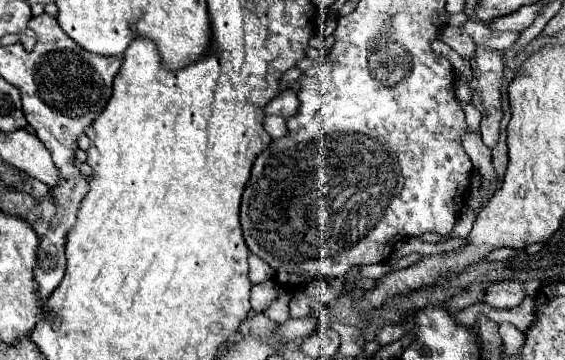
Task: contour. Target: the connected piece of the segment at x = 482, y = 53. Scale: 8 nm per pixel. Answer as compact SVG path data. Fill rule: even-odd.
M477 46L475 58L471 58L471 70L473 70L473 80L469 82L471 104L481 112L479 134L483 138L483 144L493 148L499 140L499 124L503 120L501 52Z

